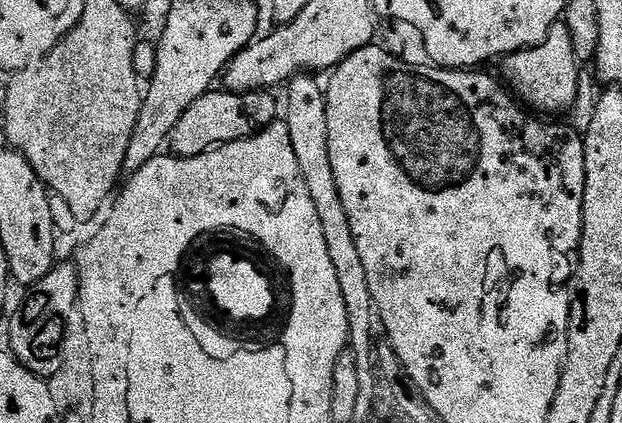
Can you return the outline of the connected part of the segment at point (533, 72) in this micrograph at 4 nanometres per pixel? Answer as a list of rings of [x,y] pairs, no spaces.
[[[557,22],[554,26],[550,26],[546,38],[540,44],[534,45],[533,48],[523,48],[521,52],[511,52],[510,55],[503,57],[502,64],[504,64],[503,83],[515,93],[521,105],[527,106],[540,114],[548,114],[544,112],[564,112],[567,108],[575,106],[576,95],[580,92],[580,68],[582,68],[582,64],[581,61],[576,59],[570,30],[563,22]]]

